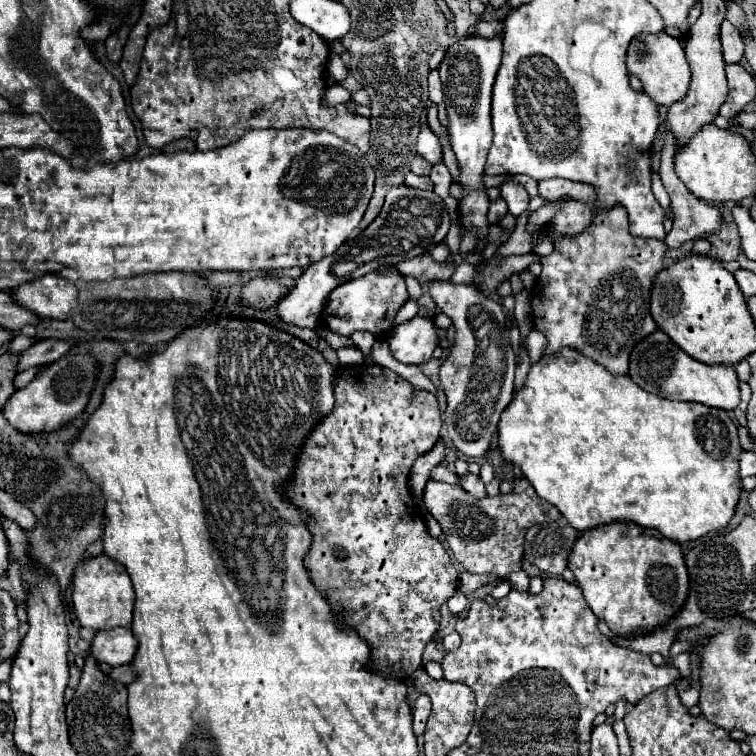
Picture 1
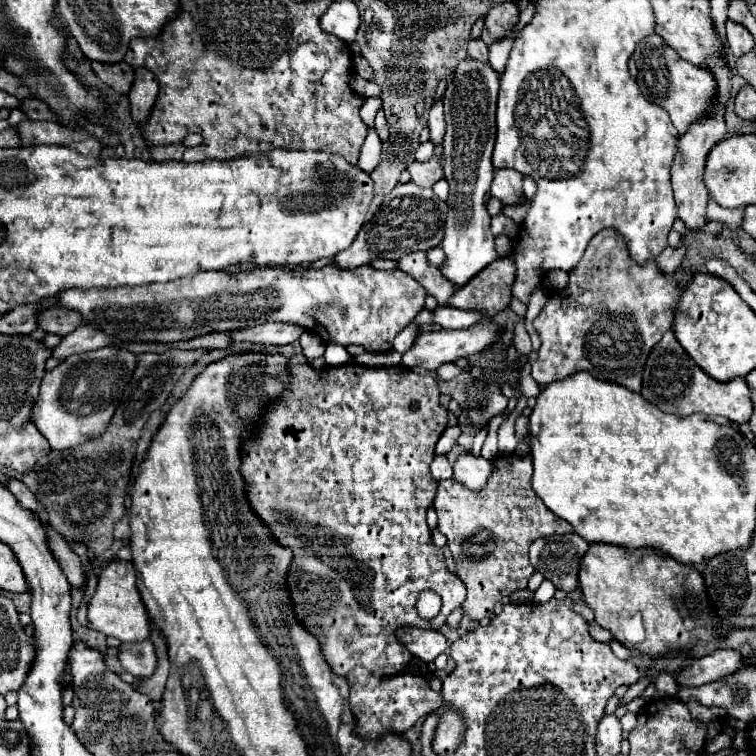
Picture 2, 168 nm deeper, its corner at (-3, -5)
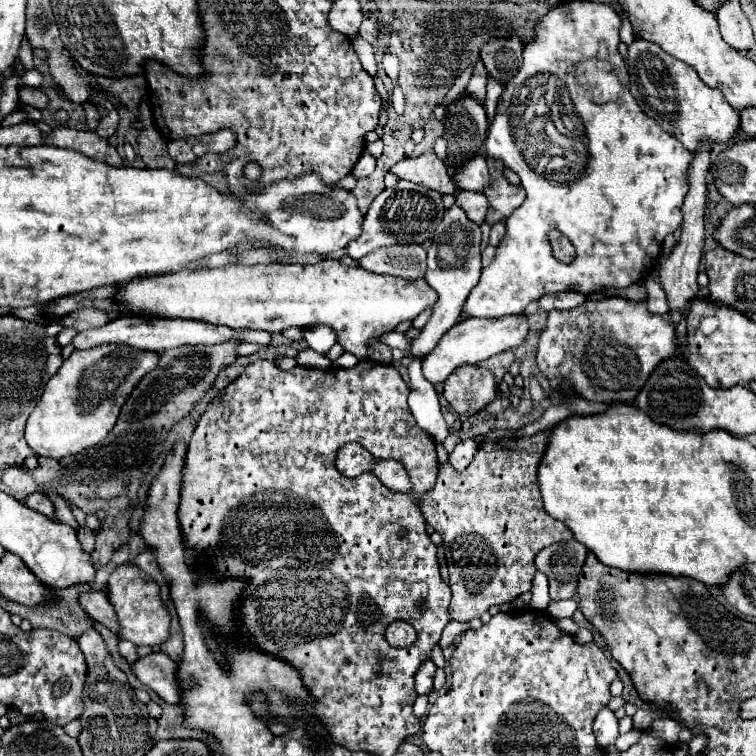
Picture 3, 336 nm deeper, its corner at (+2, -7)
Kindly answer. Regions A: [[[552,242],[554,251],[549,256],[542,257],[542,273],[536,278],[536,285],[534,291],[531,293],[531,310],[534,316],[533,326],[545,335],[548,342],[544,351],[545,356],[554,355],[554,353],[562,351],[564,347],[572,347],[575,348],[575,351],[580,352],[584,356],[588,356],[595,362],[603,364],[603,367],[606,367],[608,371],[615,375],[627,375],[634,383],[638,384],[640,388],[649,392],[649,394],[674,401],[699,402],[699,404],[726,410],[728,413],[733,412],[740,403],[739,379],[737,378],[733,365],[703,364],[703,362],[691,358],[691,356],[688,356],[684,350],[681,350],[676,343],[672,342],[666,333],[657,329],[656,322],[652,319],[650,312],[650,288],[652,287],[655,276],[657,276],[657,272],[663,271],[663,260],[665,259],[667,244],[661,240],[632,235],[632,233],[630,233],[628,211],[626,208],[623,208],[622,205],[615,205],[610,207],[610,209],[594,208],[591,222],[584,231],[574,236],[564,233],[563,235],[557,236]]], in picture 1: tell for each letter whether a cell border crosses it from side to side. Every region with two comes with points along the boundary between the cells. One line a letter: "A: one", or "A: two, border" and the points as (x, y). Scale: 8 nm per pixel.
A: two, border (657, 329), (646, 335), (631, 350), (628, 356), (627, 375)

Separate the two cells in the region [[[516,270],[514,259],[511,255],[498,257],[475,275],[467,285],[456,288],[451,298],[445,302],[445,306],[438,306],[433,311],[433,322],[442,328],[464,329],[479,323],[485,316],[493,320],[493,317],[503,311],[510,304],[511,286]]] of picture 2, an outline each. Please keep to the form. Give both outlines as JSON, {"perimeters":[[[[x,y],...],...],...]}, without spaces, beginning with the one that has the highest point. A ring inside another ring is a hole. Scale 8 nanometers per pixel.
{"perimeters":[[[[512,256],[498,257],[467,285],[456,288],[445,306],[481,310],[487,319],[493,320],[510,304],[515,274]]],[[[438,306],[433,311],[433,322],[442,328],[464,329],[479,323],[485,315],[481,310],[460,309],[448,306]]]]}

